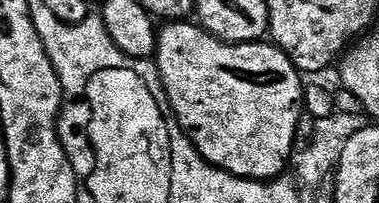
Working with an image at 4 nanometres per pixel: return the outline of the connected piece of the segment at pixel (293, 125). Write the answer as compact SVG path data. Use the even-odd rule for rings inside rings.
M187 24L164 25L167 27L164 30L162 27L161 33L157 38L157 59L159 58L159 71L157 71L157 74L162 81L163 91L167 93L170 108L179 122L179 129L185 132L191 131L191 134L194 135L193 144L198 143L199 146L202 146L203 153L207 154L207 157L214 159L215 162L219 162L220 165L227 166L230 170L235 170L238 176L240 174L248 174L255 177L256 180L278 179L284 173L282 170L286 166L288 168L289 163L292 161L293 151L297 143L296 134L299 130L301 119L299 106L301 110L301 103L305 98L305 82L302 82L304 79L301 77L300 71L296 70L291 62L291 57L270 41L260 40L257 42L236 42L232 44L216 38L213 34L208 34L202 25L183 25Z

